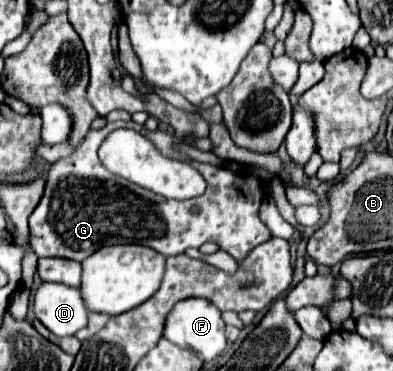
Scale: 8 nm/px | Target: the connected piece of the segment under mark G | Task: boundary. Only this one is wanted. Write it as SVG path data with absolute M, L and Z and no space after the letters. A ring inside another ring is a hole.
M115 121L107 123L99 131L91 129L85 141L77 145L73 155L53 163L47 173L45 193L29 217L29 243L37 257L65 257L73 261L85 261L101 247L129 243L147 245L163 253L165 257L173 257L183 253L187 247L199 249L203 243L213 241L231 257L235 257L237 263L241 263L253 247L273 237L267 225L259 219L261 203L267 197L265 183L253 173L251 177L245 177L245 185L239 187L239 171L193 161L193 167L197 167L197 171L201 171L207 181L205 193L189 201L171 201L149 189L129 183L127 179L113 175L111 171L105 171L105 165L99 161L97 151L105 137L119 127L131 127L139 131L141 135L157 143L157 147L165 151L165 155L193 161L177 149L181 139L175 133L163 129L149 131L145 125L137 125L135 121ZM195 207L199 209L199 213L193 213Z

